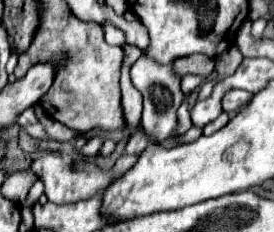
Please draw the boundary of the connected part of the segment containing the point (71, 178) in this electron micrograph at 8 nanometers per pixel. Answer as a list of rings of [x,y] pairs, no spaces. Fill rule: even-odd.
[[[48,153],[48,155],[42,155],[40,159],[36,159],[30,169],[44,183],[44,195],[48,197],[48,201],[56,203],[56,205],[64,205],[64,203],[76,203],[76,201],[82,201],[86,197],[92,197],[98,189],[104,189],[106,185],[110,185],[114,178],[122,176],[131,169],[137,160],[138,156],[123,154],[117,160],[116,164],[106,171],[102,171],[100,167],[96,167],[94,161],[86,161],[86,165],[82,165],[80,169],[74,169],[72,163],[68,163],[64,157]]]

